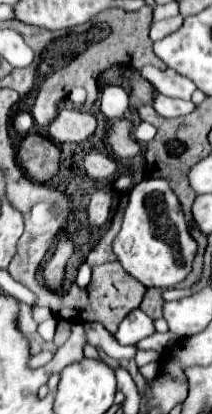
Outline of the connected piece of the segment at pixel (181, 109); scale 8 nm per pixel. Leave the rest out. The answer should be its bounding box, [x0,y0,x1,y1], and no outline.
[153,93,195,117]

